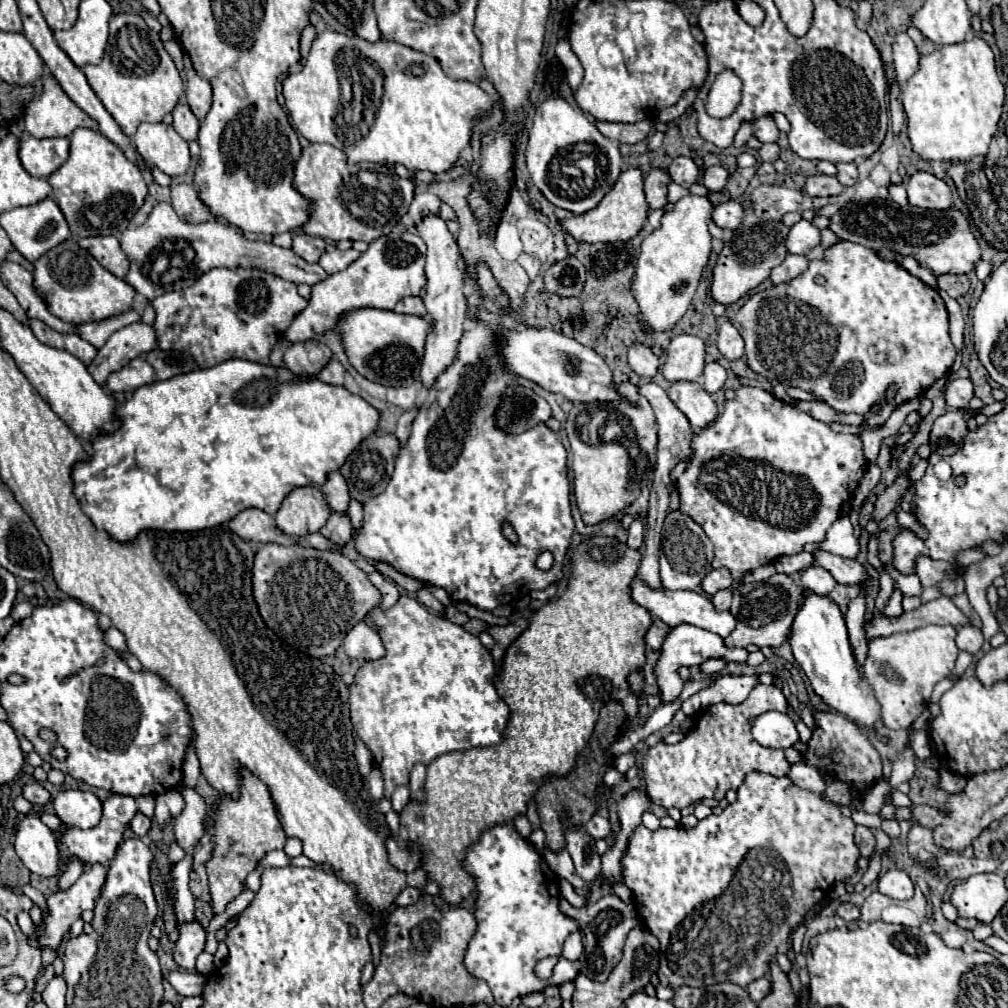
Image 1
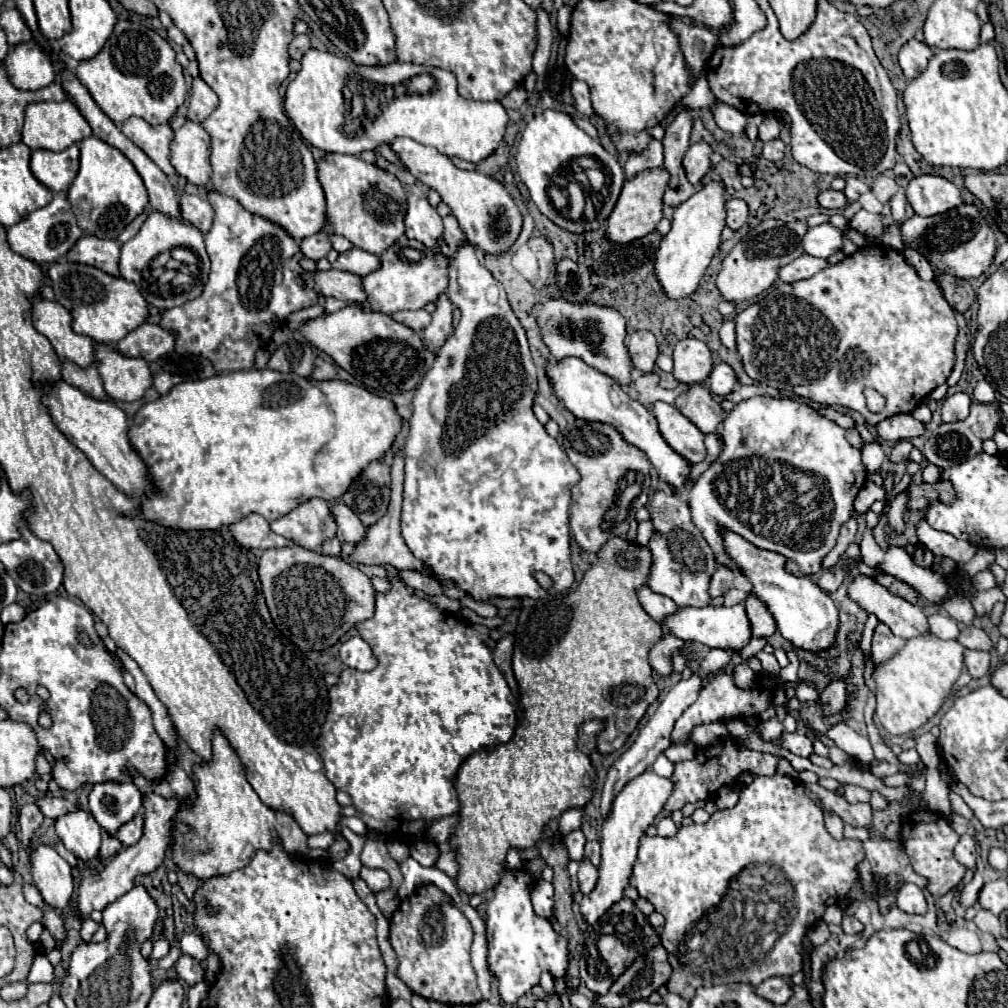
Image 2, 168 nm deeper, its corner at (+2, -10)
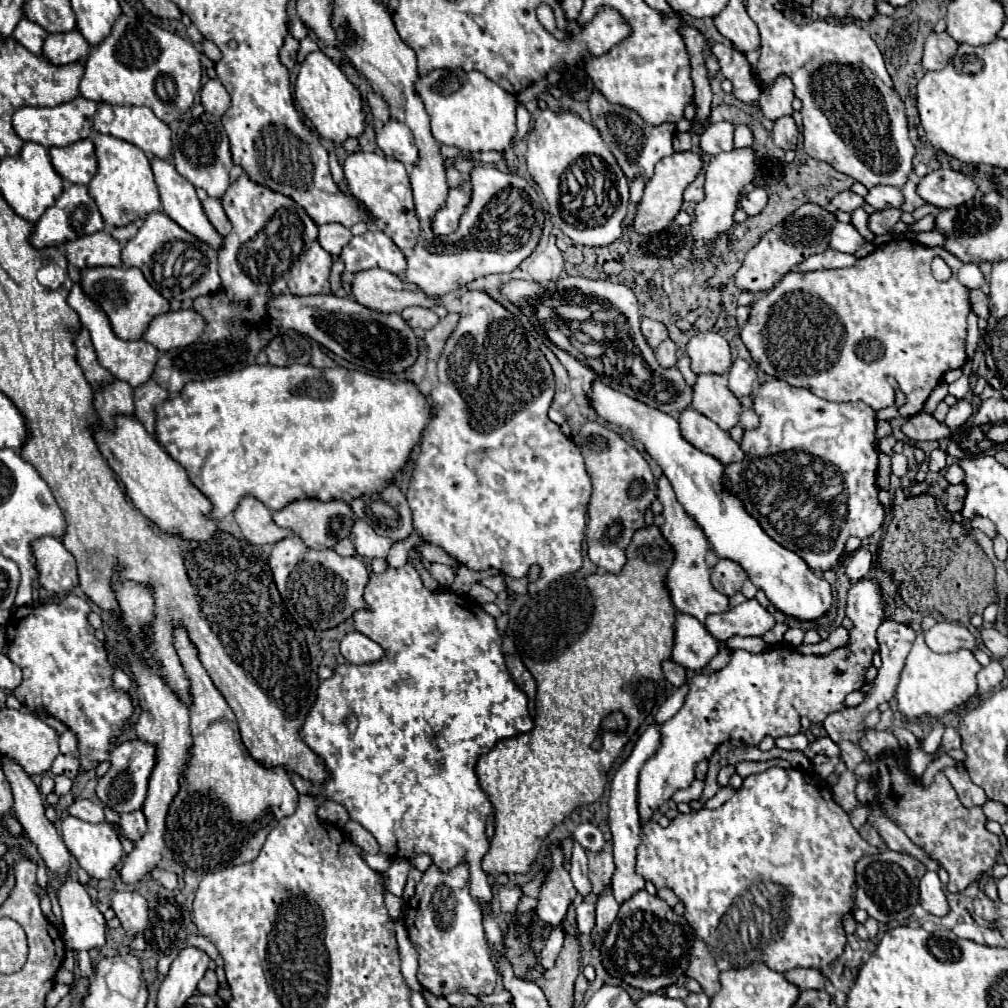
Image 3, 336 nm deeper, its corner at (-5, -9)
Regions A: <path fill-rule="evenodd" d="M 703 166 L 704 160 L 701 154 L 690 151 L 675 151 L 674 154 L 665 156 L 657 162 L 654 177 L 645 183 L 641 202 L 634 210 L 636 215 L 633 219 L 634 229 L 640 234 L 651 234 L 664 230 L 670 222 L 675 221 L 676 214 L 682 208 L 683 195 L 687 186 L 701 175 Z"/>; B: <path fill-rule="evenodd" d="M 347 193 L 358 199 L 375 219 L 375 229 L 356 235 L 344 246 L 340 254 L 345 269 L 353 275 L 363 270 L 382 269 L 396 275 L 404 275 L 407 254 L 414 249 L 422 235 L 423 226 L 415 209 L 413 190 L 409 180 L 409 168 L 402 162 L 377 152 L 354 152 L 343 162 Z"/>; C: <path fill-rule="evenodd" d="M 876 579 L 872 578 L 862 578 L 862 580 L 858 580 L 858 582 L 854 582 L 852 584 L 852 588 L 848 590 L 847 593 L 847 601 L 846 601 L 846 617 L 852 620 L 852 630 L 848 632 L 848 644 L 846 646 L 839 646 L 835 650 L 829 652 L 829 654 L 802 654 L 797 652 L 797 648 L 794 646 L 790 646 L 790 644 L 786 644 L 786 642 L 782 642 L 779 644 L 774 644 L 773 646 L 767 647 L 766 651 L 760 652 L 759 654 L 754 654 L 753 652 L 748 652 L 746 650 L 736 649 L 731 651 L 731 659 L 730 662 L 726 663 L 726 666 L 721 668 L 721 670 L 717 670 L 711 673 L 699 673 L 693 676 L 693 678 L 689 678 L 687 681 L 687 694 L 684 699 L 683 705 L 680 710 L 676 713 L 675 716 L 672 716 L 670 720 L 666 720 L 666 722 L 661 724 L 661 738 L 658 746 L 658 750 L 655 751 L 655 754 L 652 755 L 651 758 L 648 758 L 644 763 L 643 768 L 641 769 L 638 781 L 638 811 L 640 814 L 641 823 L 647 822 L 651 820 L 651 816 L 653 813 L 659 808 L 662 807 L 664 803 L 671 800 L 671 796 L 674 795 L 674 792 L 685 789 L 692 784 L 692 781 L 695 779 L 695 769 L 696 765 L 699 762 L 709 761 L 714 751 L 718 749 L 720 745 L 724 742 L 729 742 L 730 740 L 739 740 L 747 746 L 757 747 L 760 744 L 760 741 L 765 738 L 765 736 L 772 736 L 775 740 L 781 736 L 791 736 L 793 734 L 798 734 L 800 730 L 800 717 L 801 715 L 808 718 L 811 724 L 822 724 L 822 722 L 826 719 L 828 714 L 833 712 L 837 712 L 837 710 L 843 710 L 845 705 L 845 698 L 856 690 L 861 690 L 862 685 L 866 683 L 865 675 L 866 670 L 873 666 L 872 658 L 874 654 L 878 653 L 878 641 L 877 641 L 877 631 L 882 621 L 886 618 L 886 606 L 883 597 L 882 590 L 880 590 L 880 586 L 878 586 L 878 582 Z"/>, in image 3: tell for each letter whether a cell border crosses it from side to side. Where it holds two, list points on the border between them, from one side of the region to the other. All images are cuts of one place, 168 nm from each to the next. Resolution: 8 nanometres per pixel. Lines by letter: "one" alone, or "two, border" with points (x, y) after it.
A: one
B: two, border (376, 228), (379, 228), (401, 250), (406, 252)
C: one

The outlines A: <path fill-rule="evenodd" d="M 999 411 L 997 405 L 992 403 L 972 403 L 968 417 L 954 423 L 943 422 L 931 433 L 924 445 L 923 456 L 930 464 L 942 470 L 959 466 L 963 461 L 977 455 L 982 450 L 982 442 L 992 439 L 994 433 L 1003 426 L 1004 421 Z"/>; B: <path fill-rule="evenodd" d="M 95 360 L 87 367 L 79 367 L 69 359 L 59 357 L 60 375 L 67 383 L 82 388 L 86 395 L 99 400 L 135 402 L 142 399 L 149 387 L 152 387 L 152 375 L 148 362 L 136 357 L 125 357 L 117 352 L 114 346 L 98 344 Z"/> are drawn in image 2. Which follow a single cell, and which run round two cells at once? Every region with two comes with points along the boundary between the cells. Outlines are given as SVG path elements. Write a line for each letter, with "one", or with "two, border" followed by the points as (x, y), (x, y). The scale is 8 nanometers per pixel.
A: one
B: two, border (95, 360), (99, 362), (98, 373), (102, 380), (104, 391), (110, 399)

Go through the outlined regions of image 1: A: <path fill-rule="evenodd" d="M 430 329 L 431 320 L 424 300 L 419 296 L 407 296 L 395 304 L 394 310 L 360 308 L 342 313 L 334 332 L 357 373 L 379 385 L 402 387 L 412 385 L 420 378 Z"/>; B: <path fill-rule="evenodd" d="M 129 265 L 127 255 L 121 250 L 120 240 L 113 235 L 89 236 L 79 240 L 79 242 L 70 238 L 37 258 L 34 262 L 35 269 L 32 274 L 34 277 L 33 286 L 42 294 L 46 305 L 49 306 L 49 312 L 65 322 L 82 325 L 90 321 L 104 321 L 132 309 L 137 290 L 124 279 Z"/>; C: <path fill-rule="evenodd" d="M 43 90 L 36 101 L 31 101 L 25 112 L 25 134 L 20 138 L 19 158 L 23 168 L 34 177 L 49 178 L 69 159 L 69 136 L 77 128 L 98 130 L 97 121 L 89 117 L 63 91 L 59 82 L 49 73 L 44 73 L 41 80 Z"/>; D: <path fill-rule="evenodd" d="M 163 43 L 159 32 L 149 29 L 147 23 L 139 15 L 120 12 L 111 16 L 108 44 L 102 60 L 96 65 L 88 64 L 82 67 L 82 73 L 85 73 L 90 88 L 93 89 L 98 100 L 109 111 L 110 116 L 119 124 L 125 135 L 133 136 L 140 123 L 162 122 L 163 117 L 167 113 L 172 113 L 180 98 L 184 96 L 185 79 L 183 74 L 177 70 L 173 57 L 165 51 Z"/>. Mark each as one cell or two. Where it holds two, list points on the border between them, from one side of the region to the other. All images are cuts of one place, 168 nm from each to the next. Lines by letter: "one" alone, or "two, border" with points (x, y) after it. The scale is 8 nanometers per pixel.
A: two, border (394, 309), (400, 313), (426, 316)
B: two, border (78, 242), (102, 266), (123, 279)
C: two, border (25, 133), (36, 138), (57, 136), (67, 138)
D: one

